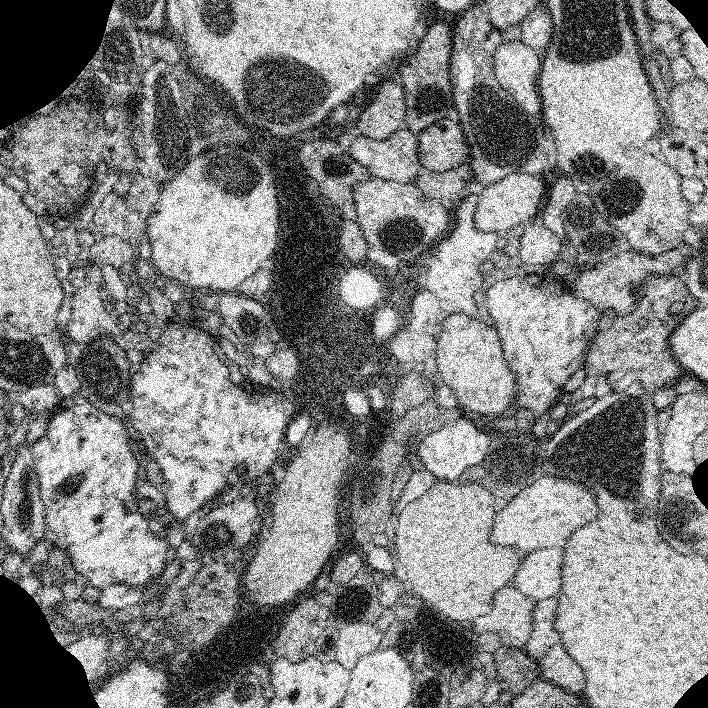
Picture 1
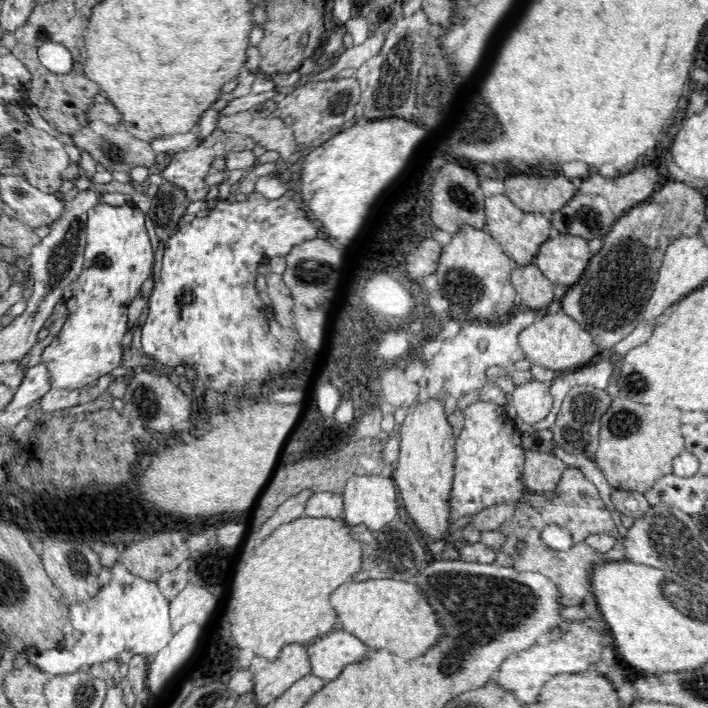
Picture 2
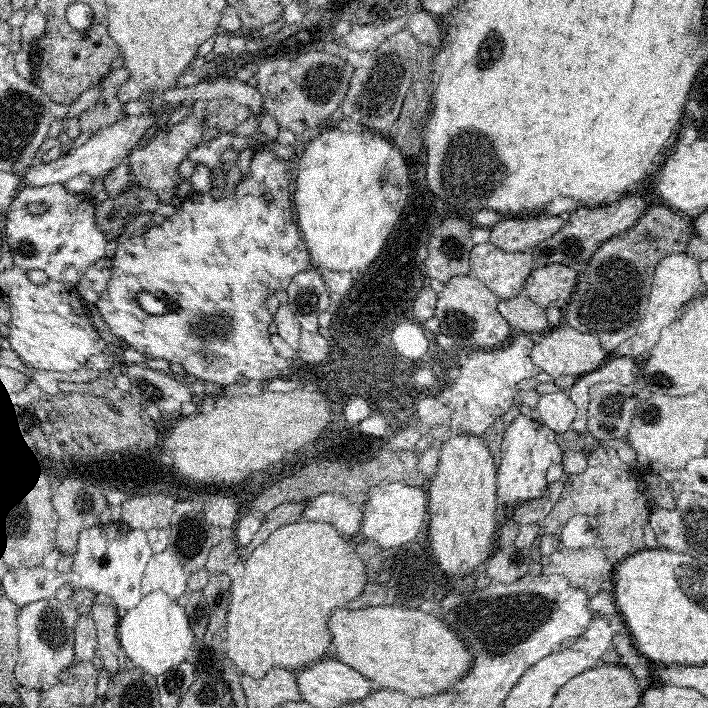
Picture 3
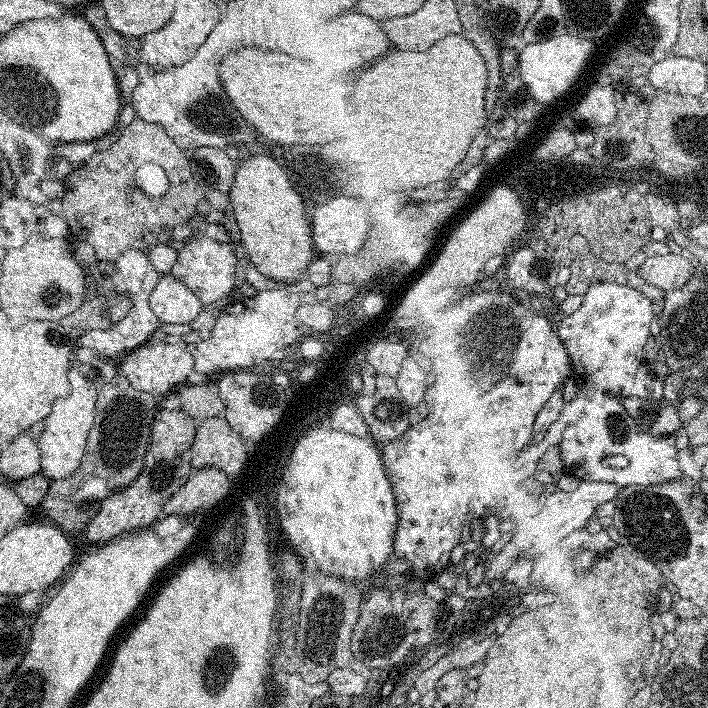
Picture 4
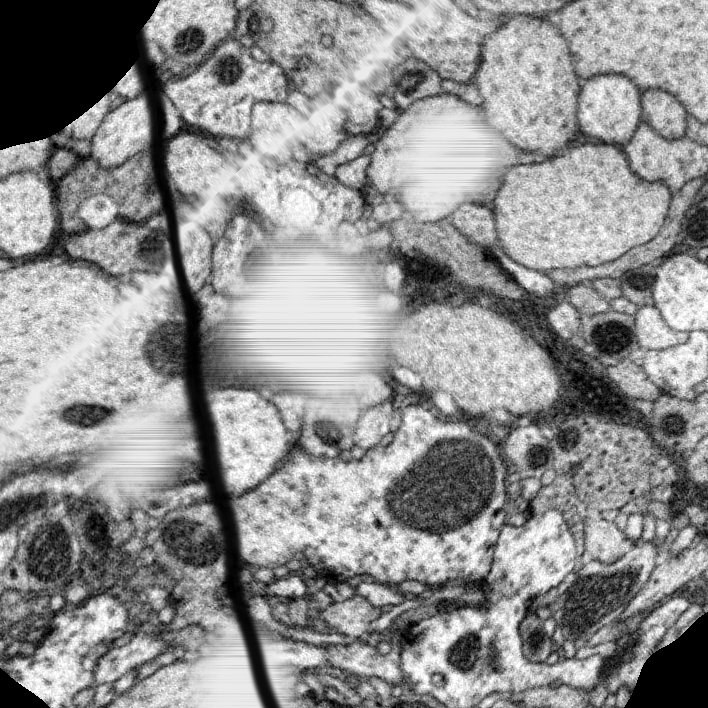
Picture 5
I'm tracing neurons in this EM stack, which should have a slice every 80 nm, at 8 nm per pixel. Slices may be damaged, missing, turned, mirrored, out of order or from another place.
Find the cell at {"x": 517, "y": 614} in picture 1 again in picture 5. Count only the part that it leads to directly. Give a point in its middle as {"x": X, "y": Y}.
{"x": 653, "y": 159}

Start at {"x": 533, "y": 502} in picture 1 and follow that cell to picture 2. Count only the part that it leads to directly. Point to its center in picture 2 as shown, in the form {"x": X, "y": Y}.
{"x": 388, "y": 613}

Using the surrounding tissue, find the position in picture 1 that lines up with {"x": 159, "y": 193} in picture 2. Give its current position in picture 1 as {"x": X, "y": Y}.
{"x": 92, "y": 372}

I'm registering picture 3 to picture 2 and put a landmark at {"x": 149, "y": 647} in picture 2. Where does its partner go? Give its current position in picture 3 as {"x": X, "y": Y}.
{"x": 115, "y": 591}

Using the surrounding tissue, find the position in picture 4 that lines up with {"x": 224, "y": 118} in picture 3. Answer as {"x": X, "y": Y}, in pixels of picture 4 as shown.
{"x": 476, "y": 580}

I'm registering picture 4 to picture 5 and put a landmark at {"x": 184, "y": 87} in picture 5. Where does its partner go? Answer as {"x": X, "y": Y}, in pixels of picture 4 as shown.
{"x": 82, "y": 324}

